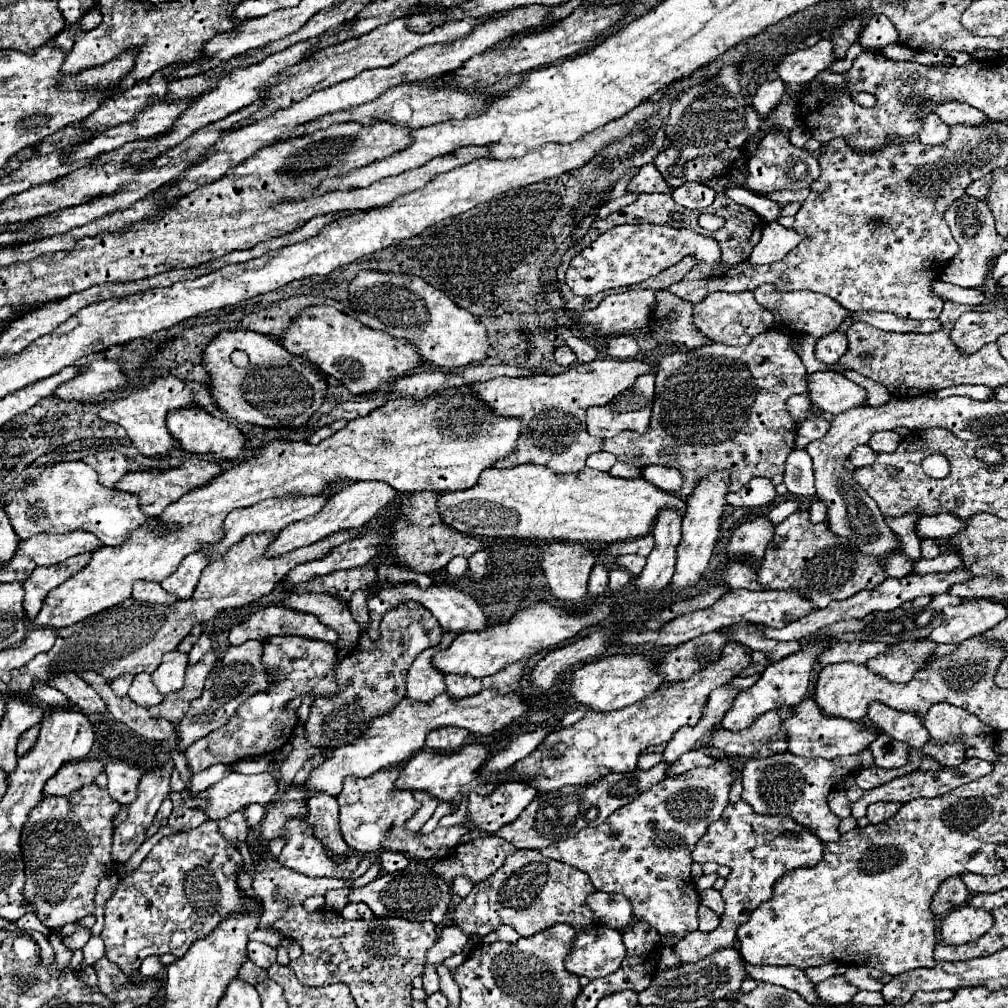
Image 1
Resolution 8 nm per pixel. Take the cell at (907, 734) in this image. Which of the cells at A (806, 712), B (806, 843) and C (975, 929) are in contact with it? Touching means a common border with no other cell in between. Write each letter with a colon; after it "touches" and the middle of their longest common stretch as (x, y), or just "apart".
A: touches (874, 725)
B: apart
C: apart

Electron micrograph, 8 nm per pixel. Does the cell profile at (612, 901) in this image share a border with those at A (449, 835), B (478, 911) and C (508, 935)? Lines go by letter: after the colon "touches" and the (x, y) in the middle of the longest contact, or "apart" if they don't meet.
A: apart
B: touches (589, 907)
C: apart

